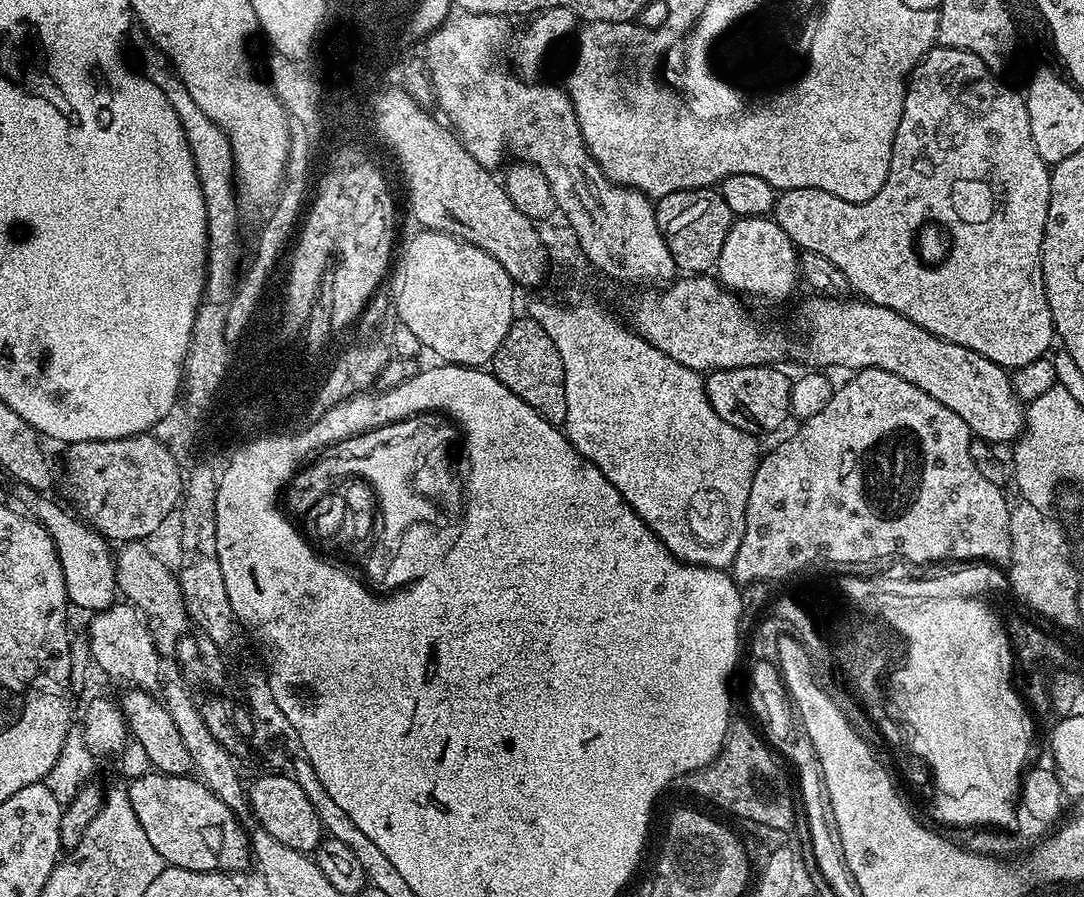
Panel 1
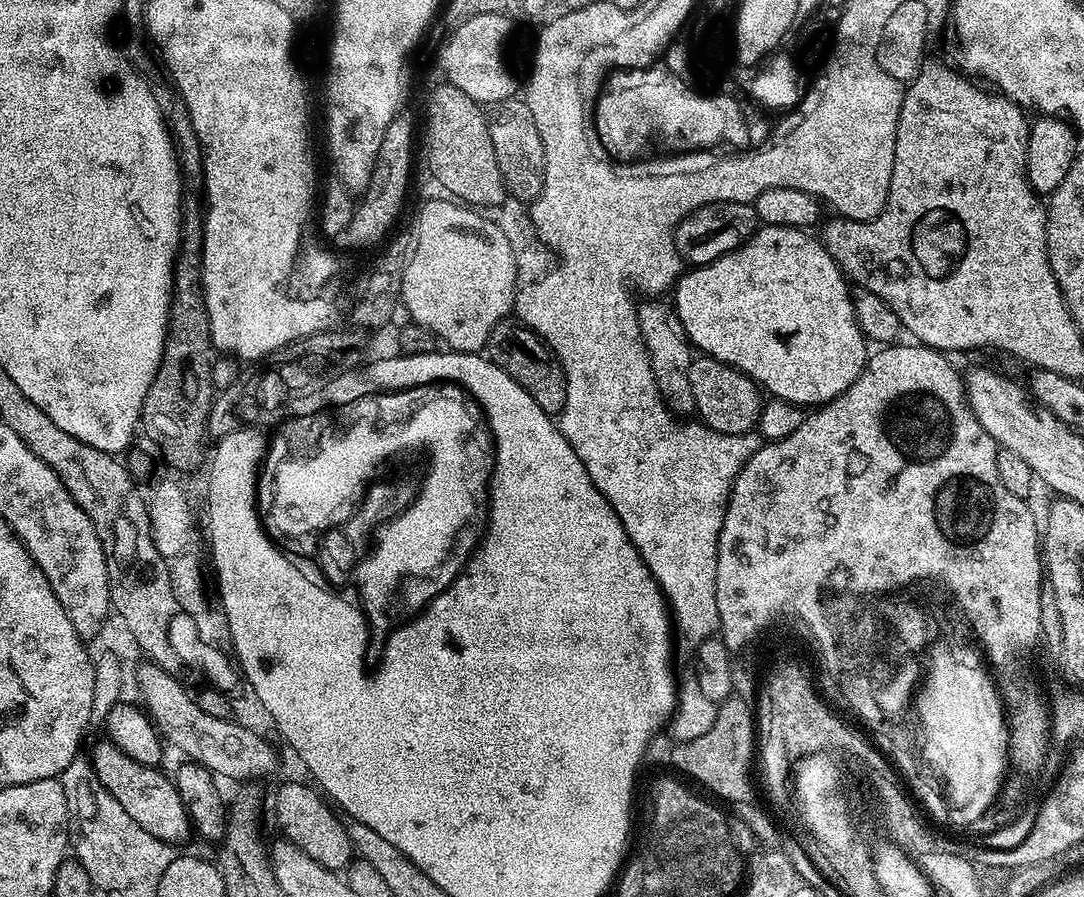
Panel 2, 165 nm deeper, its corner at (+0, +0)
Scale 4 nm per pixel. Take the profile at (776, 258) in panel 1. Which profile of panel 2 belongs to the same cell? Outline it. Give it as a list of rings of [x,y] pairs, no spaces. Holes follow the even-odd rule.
[[[769,224],[757,227],[754,235],[745,244],[741,244],[739,248],[733,250],[733,252],[727,252],[725,256],[720,256],[709,264],[689,267],[675,281],[675,292],[676,308],[674,304],[674,315],[676,319],[682,322],[682,326],[688,335],[688,343],[692,345],[693,349],[697,353],[712,356],[718,362],[729,364],[742,374],[746,374],[753,382],[760,385],[761,389],[769,397],[777,400],[785,400],[791,404],[801,406],[828,404],[850,387],[854,382],[854,378],[858,378],[858,374],[862,374],[864,364],[868,361],[870,344],[869,341],[864,339],[862,330],[856,321],[856,305],[854,303],[854,292],[850,287],[850,281],[834,262],[832,255],[825,250],[823,243],[817,237],[815,240],[812,234],[809,234],[805,229],[770,226]]]

